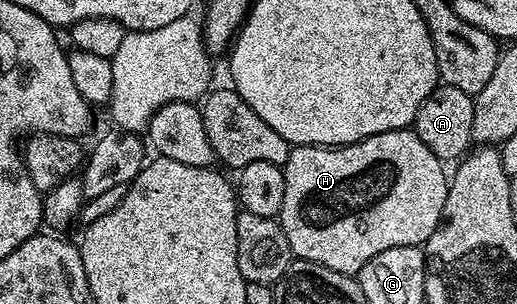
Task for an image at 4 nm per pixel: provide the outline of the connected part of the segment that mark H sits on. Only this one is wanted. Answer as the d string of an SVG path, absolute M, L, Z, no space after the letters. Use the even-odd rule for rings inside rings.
M397 128L380 134L372 134L360 142L352 142L351 144L339 144L337 146L299 144L291 147L288 154L288 162L282 165L284 206L280 217L280 223L284 234L288 238L288 246L291 253L297 259L307 260L320 266L328 266L328 270L356 274L369 260L376 258L376 254L381 254L383 250L392 250L392 246L412 246L417 248L425 245L426 240L437 230L438 224L442 220L444 202L448 198L448 190L450 189L448 172L445 172L442 168L445 168L443 161L438 160L436 154L432 154L432 150L428 150L428 146L424 146L424 142L420 142L418 135L410 128Z

